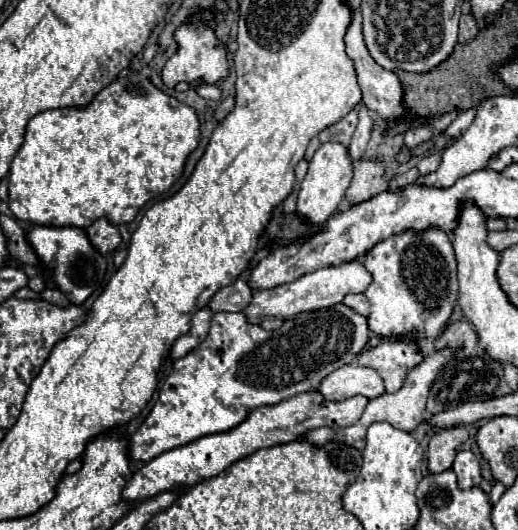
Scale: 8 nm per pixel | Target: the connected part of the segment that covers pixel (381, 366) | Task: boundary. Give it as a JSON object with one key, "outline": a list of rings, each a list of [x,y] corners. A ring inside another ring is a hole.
{"outline":[[[382,339],[376,347],[366,347],[358,355],[358,365],[372,367],[382,377],[386,393],[396,393],[402,387],[406,373],[422,359],[424,357],[414,343]]]}

